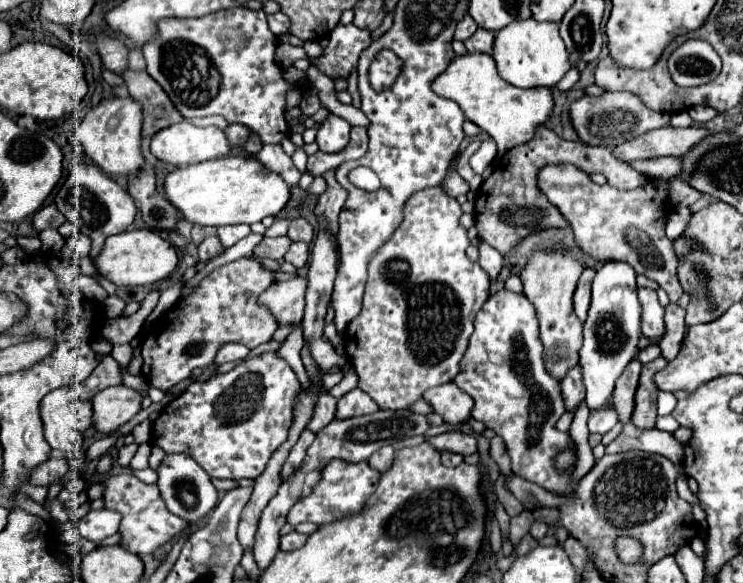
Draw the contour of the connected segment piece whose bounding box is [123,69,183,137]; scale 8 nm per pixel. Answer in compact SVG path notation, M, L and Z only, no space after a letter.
M129 69L123 73L123 79L131 97L143 107L143 135L151 137L157 131L183 121L167 93L147 75L147 71L135 73Z

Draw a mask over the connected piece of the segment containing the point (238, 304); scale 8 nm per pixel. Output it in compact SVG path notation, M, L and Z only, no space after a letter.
M249 257L213 269L195 291L159 317L155 329L143 341L141 375L147 383L167 391L187 379L195 367L209 367L215 361L217 351L227 343L241 343L249 349L269 343L279 321L275 321L271 311L259 303L259 295L267 291L273 281L273 271Z

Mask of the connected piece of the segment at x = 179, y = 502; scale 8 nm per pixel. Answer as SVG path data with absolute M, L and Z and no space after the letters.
M187 455L165 457L157 473L159 473L157 485L159 485L161 497L163 497L165 505L167 505L167 509L171 513L175 513L177 517L185 519L191 527L201 525L205 521L205 517L215 509L215 505L219 501L219 493L213 487L207 473L191 457L187 457Z

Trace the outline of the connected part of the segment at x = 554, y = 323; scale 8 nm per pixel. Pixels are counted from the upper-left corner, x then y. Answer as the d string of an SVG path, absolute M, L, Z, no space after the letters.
M555 245L553 251L537 251L531 255L529 263L521 271L523 293L535 305L539 319L539 337L543 343L543 361L549 375L557 381L563 381L565 375L577 365L579 349L581 349L581 321L575 317L571 309L571 297L577 285L579 275L583 273L583 265L563 247Z

